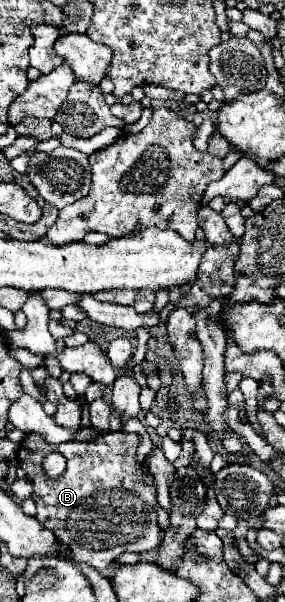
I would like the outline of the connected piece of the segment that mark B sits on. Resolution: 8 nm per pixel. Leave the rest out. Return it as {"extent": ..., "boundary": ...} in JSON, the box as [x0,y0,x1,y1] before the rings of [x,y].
{"extent":[18,433,162,571],"boundary":[[[28,433],[18,449],[18,465],[26,471],[26,477],[32,481],[34,485],[34,503],[36,503],[36,519],[50,531],[54,531],[54,535],[58,535],[58,539],[62,539],[62,543],[66,543],[66,547],[70,547],[70,559],[74,563],[86,563],[98,571],[106,569],[108,565],[114,563],[114,559],[124,553],[124,551],[150,551],[150,549],[158,549],[158,543],[162,539],[162,531],[156,523],[156,513],[154,513],[154,503],[156,503],[156,487],[154,487],[154,479],[152,475],[146,471],[140,471],[140,465],[136,461],[136,447],[140,443],[140,437],[134,433],[106,433],[106,435],[98,435],[94,441],[90,443],[62,443],[56,445],[56,451],[60,451],[66,459],[66,471],[52,479],[42,471],[42,461],[48,453],[54,451],[54,445],[48,445],[38,433]]]}

